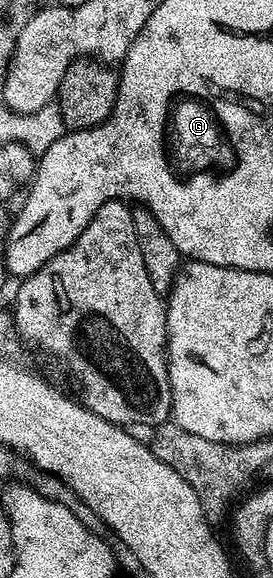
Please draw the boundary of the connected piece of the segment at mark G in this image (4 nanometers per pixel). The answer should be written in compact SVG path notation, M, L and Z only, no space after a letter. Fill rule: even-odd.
M178 87L178 91L166 95L166 111L162 114L162 163L166 163L166 171L170 171L170 179L174 179L178 187L190 187L190 183L198 183L198 179L226 183L230 175L237 173L239 161L236 137L230 135L228 120L222 119L222 111L214 107L214 99L206 99L206 95L198 95L198 91L186 91L186 87Z

